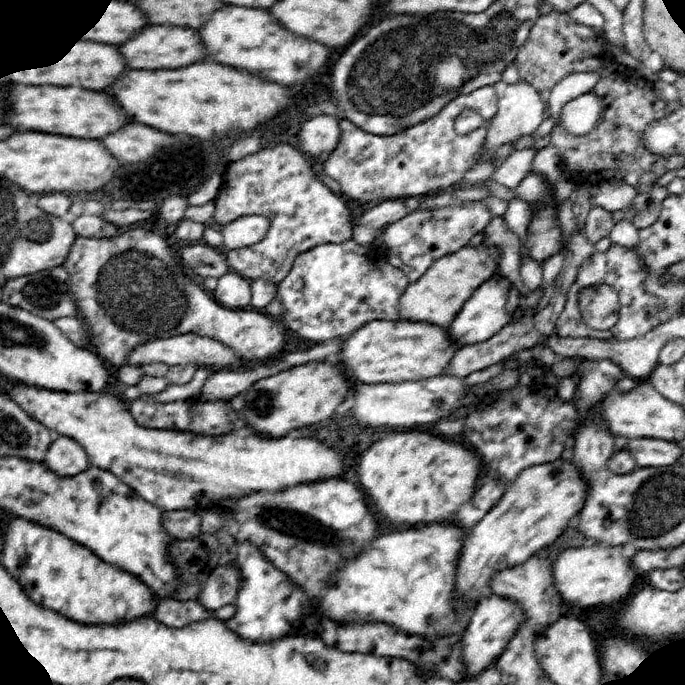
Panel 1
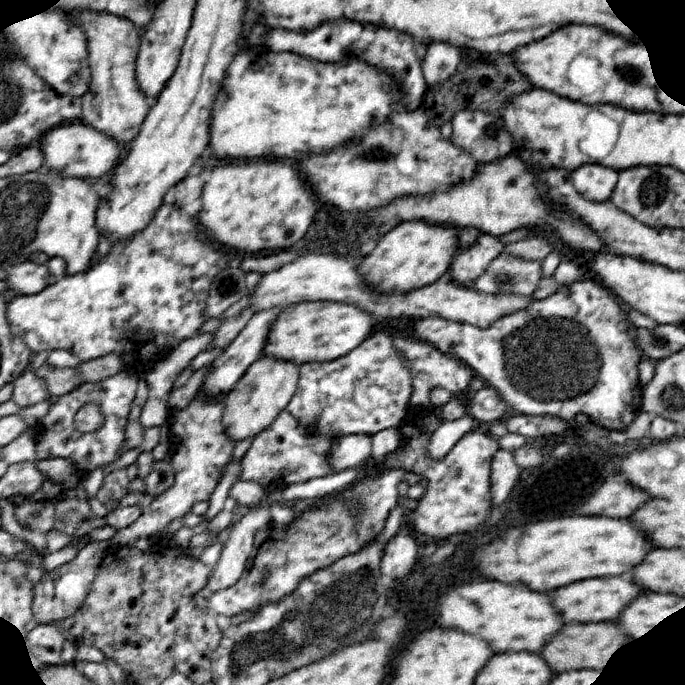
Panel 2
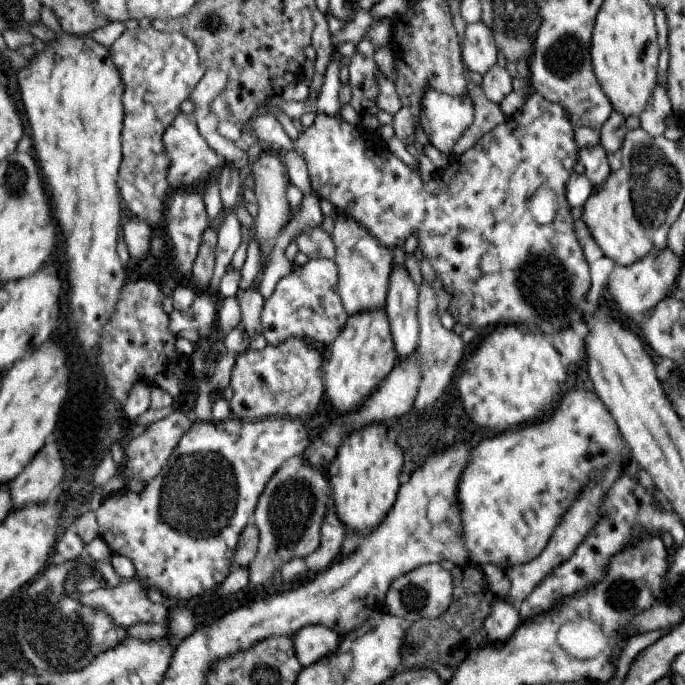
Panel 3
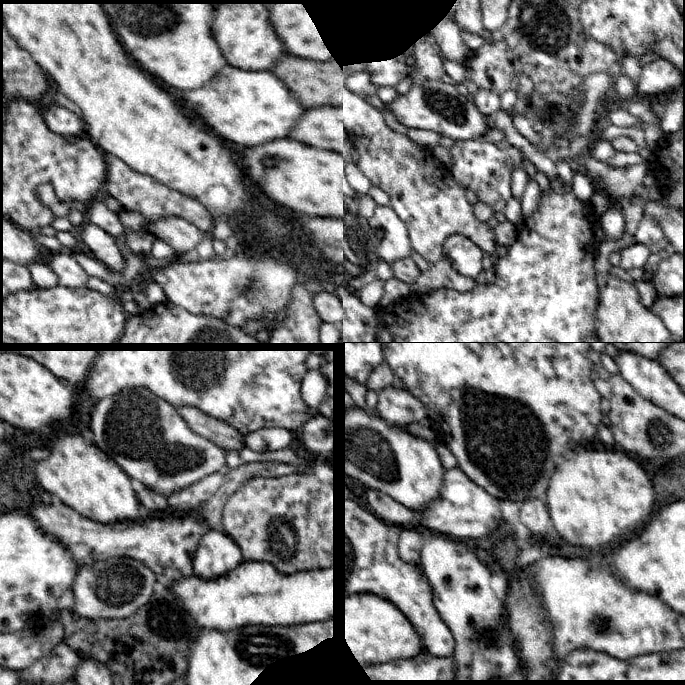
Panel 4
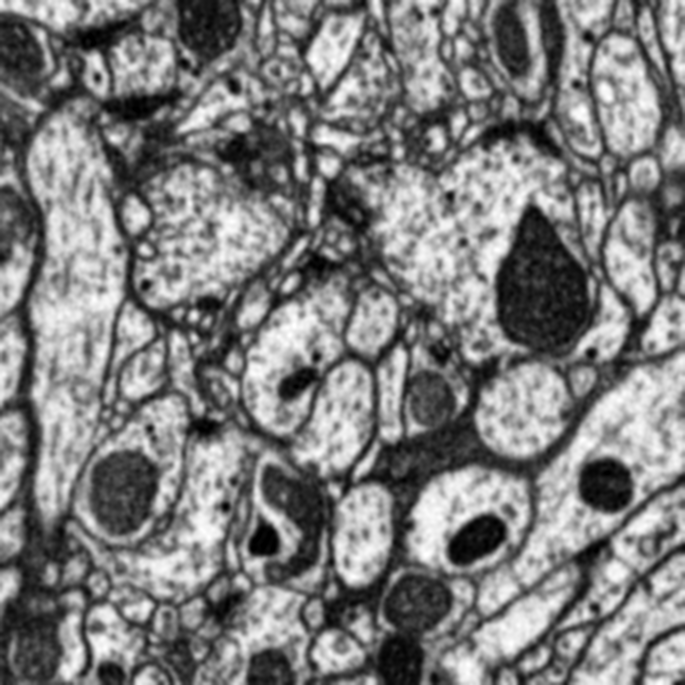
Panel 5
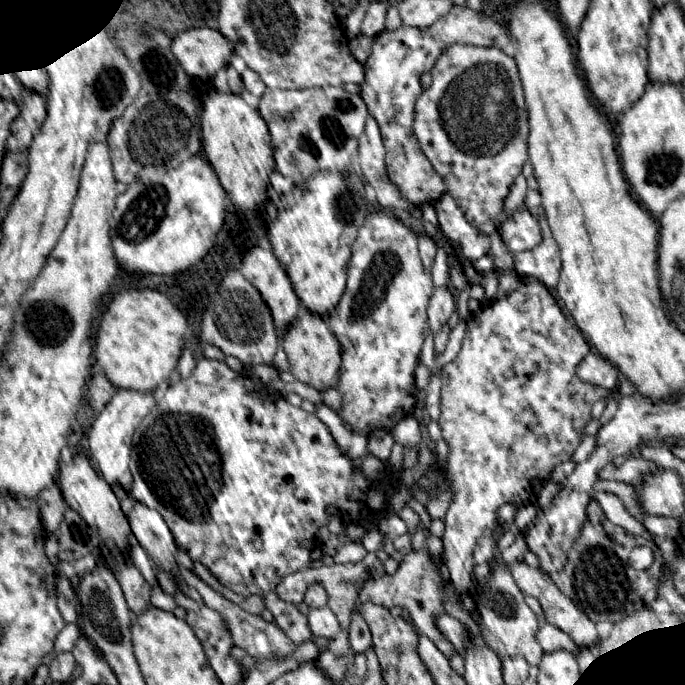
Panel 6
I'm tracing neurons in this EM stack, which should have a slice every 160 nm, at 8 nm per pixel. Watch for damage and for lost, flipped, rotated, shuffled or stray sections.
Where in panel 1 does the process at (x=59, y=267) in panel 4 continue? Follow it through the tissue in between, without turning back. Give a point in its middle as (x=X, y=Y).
(x=373, y=220)

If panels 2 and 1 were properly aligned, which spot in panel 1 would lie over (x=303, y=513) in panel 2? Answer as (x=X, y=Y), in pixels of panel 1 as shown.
(x=409, y=181)

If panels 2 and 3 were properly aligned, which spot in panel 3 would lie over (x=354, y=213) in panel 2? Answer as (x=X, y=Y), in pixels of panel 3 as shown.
(x=435, y=434)

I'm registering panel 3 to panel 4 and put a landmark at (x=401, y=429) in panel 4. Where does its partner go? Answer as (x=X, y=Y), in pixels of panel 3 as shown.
(x=610, y=207)

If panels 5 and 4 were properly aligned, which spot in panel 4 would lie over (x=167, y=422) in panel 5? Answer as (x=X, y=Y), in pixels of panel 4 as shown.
(x=182, y=279)

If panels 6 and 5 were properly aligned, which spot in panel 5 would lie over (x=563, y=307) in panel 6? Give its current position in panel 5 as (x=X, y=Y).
(x=127, y=283)

